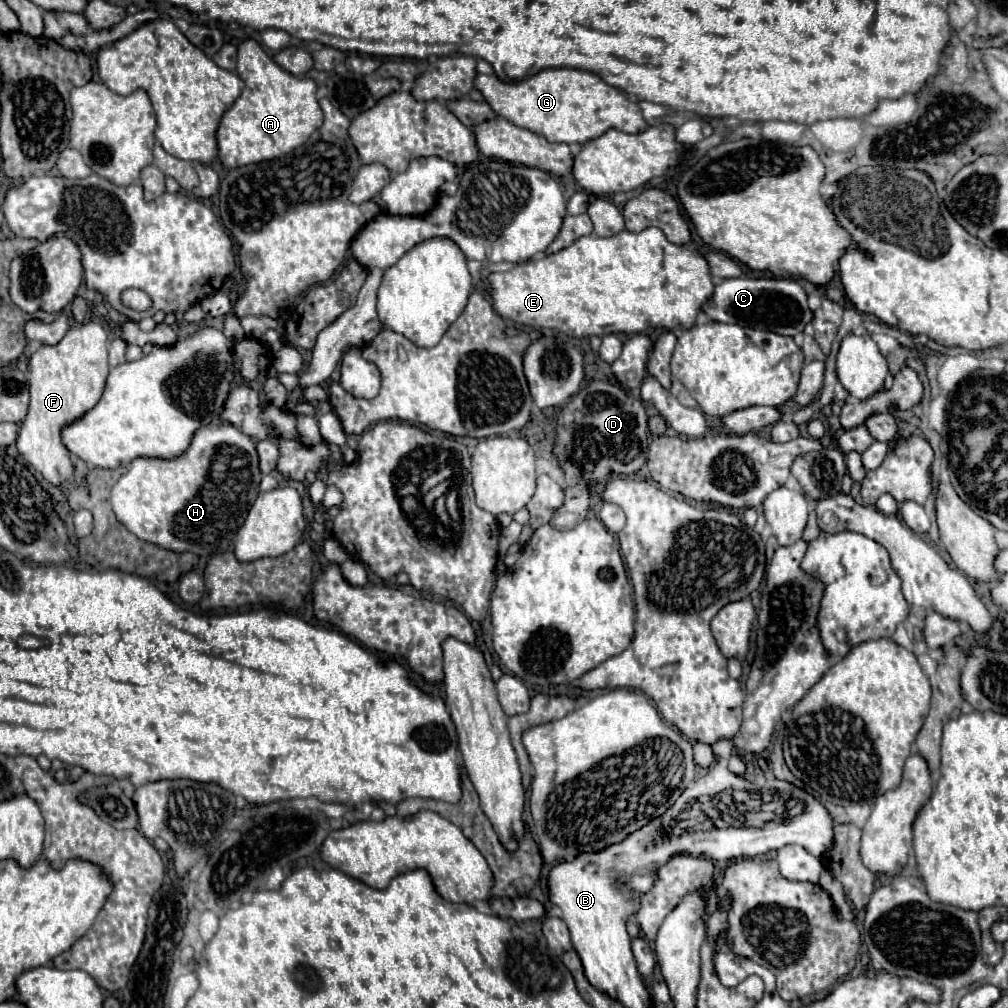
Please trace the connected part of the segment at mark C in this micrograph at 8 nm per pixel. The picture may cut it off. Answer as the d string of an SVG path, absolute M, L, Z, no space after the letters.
M726 278L716 284L708 306L704 306L704 312L710 320L722 320L726 324L738 322L738 326L770 330L784 336L802 332L804 326L812 320L812 310L808 308L806 294L802 286L792 278Z

